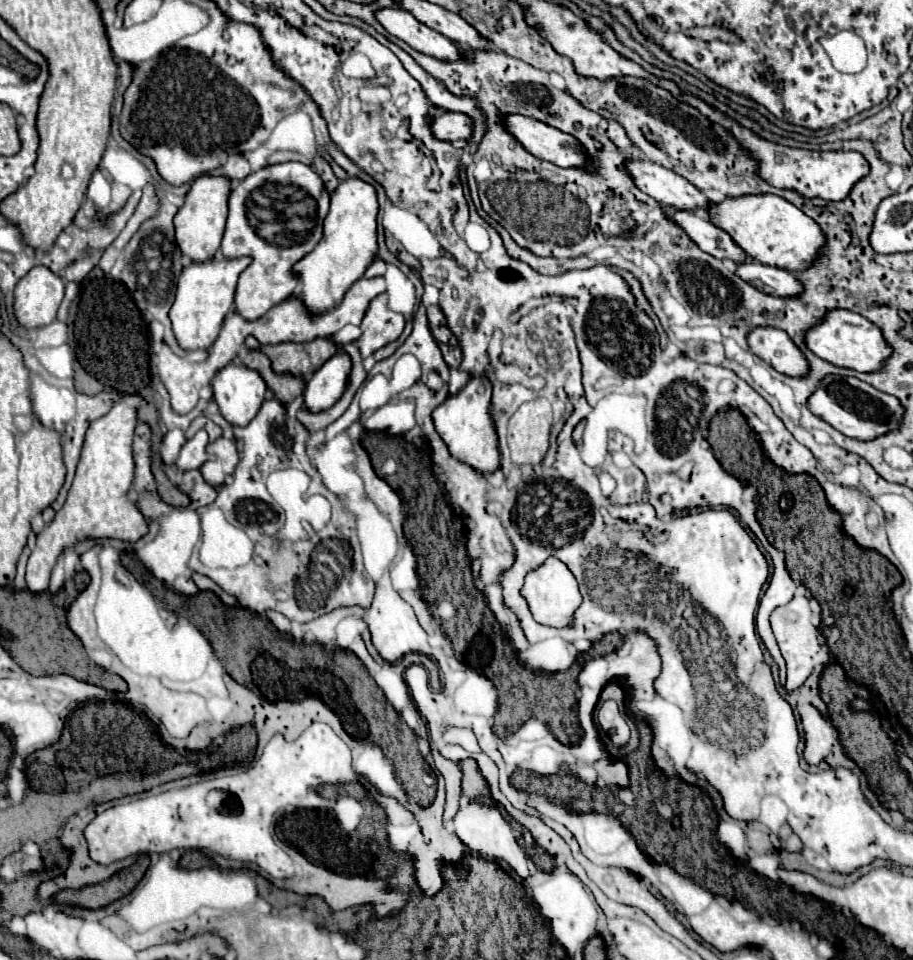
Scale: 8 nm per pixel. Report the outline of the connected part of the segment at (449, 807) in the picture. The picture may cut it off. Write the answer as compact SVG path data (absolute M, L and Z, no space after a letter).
M433 751L431 755L433 755L437 771L445 779L447 803L445 803L445 811L443 811L443 823L449 825L453 821L453 815L457 815L457 807L459 807L459 797L461 797L461 769L459 769L459 763L443 759L437 751Z

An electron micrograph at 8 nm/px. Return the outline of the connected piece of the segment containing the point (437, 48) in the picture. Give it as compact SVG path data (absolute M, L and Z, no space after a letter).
M383 7L375 11L375 19L385 27L389 35L405 41L409 47L425 55L437 57L441 61L455 61L461 57L457 45L445 39L445 35L437 35L437 31L425 27L423 23L417 23L417 19L407 11Z

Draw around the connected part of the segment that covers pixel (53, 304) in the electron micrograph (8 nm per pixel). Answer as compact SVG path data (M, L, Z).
M43 265L33 267L15 287L13 311L17 323L25 329L39 329L53 323L63 289L65 283L59 275Z

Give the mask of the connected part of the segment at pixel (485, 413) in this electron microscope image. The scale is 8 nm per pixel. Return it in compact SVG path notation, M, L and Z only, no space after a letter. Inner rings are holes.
M471 377L469 383L457 393L451 395L443 405L433 411L433 425L439 437L445 441L449 453L461 463L473 467L473 471L487 475L499 469L501 451L497 443L497 433L489 415L491 407L491 383L483 377Z

